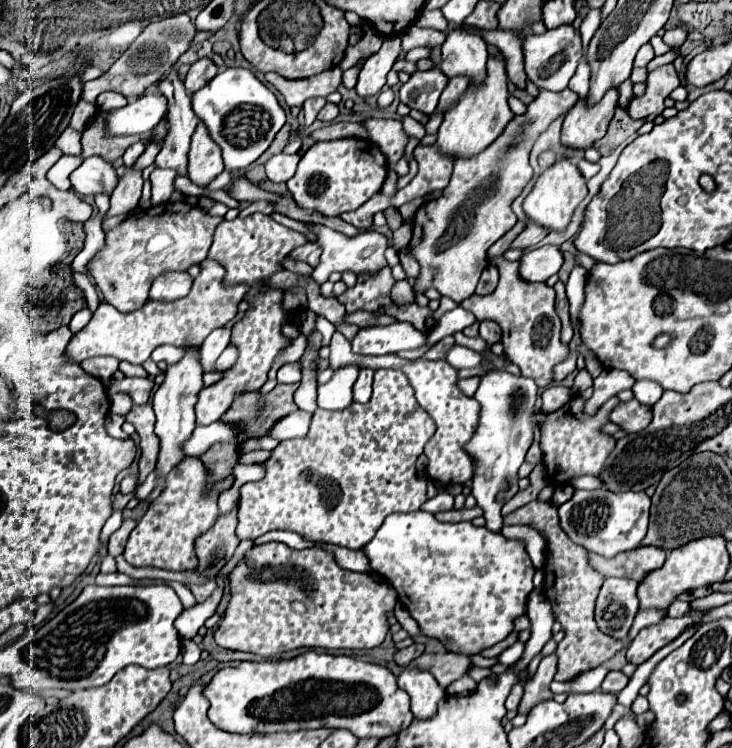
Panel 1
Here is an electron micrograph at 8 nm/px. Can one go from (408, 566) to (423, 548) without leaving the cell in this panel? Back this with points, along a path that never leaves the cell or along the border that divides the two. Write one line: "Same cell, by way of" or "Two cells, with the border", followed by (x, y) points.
Same cell, by way of (417, 558)

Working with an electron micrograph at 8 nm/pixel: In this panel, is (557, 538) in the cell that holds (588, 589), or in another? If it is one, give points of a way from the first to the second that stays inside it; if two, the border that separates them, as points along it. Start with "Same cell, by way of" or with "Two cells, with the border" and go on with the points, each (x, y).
Same cell, by way of (581, 561)

